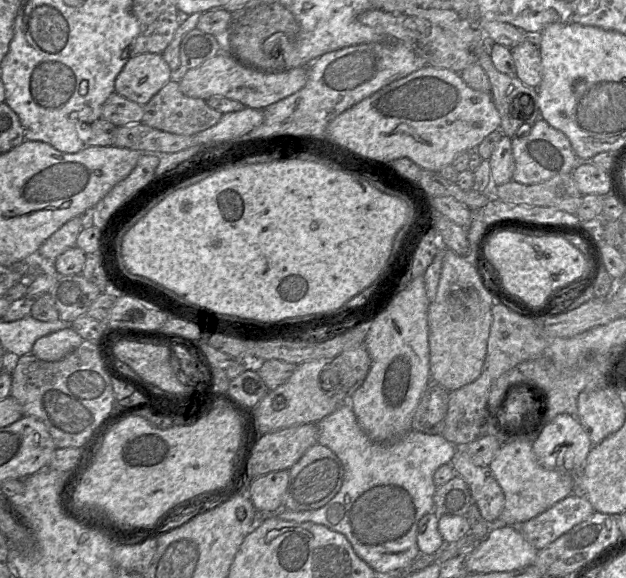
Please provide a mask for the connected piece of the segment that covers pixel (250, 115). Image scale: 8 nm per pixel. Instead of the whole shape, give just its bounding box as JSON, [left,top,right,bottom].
[194,107,263,146]

